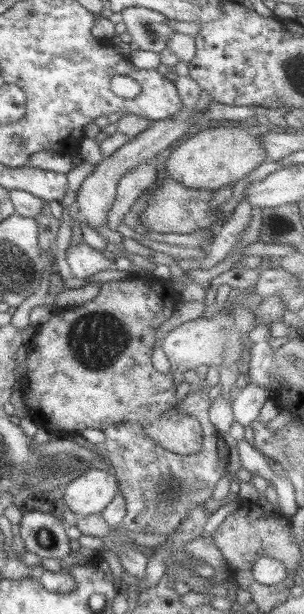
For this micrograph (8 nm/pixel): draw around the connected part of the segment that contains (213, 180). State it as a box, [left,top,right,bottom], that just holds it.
[164,124,266,191]

